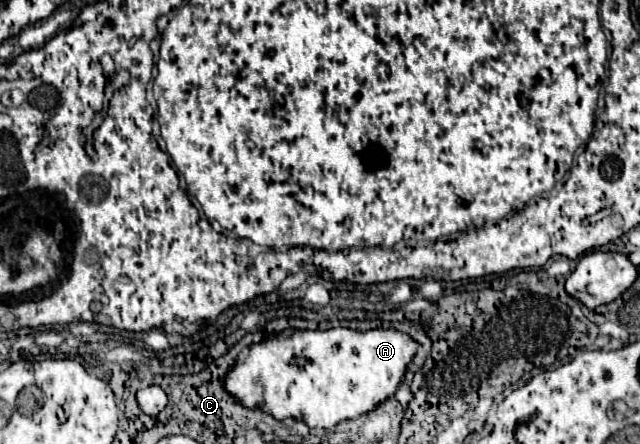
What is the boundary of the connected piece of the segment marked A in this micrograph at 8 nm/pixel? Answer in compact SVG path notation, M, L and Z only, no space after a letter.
M330 329L330 331L282 331L274 337L264 339L260 345L252 345L248 355L226 375L224 387L236 395L242 405L262 405L264 411L276 419L302 417L310 427L334 427L336 423L372 411L380 401L392 395L404 377L406 363L414 357L416 343L408 335L392 329L372 329L358 333L352 329Z

